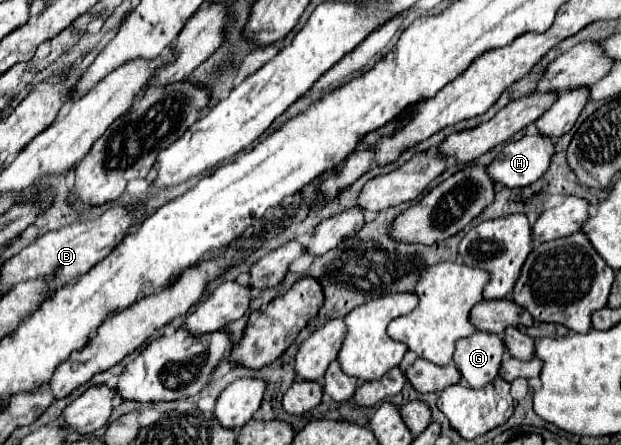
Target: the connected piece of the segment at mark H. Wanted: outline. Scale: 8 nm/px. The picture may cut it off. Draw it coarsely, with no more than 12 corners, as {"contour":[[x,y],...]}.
{"contour":[[524,135],[486,171],[520,189],[546,173],[554,141]]}

